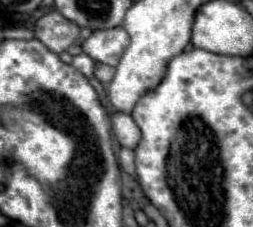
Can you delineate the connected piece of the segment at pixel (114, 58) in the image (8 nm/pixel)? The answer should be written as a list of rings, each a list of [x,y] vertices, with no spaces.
[[[116,27],[116,29],[108,29],[108,31],[94,31],[82,43],[82,49],[98,63],[118,65],[128,43],[130,43],[128,33],[122,27]]]

